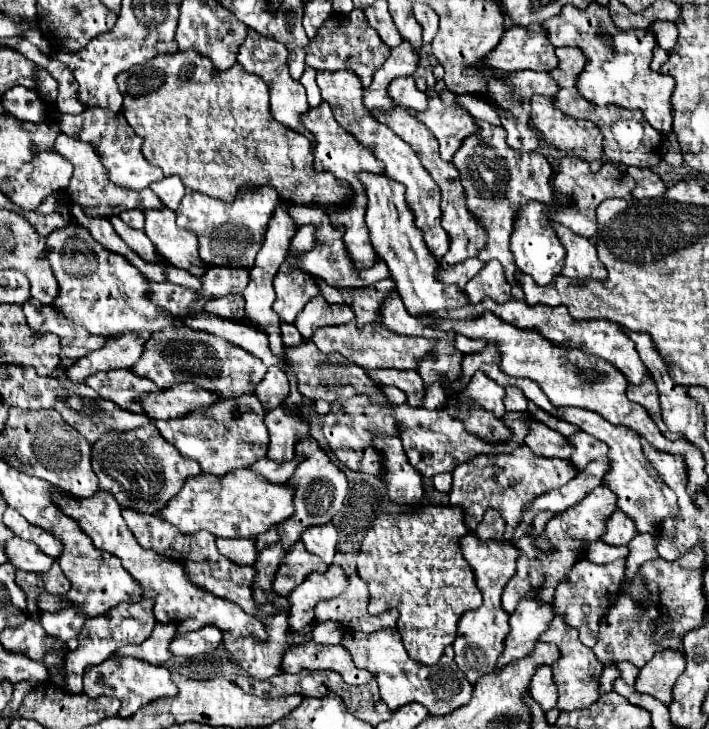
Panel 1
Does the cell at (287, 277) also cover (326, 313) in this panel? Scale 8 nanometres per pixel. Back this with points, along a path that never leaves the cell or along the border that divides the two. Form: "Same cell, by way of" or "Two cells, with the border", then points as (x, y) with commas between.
Two cells, with the border (294, 323), (294, 320), (297, 319), (298, 314), (302, 312), (302, 310), (306, 307), (306, 304), (311, 299), (314, 299), (316, 296), (321, 295)

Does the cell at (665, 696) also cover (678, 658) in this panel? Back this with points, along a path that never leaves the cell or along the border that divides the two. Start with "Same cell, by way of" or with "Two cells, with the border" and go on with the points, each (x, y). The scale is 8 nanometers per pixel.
Same cell, by way of (660, 677)

